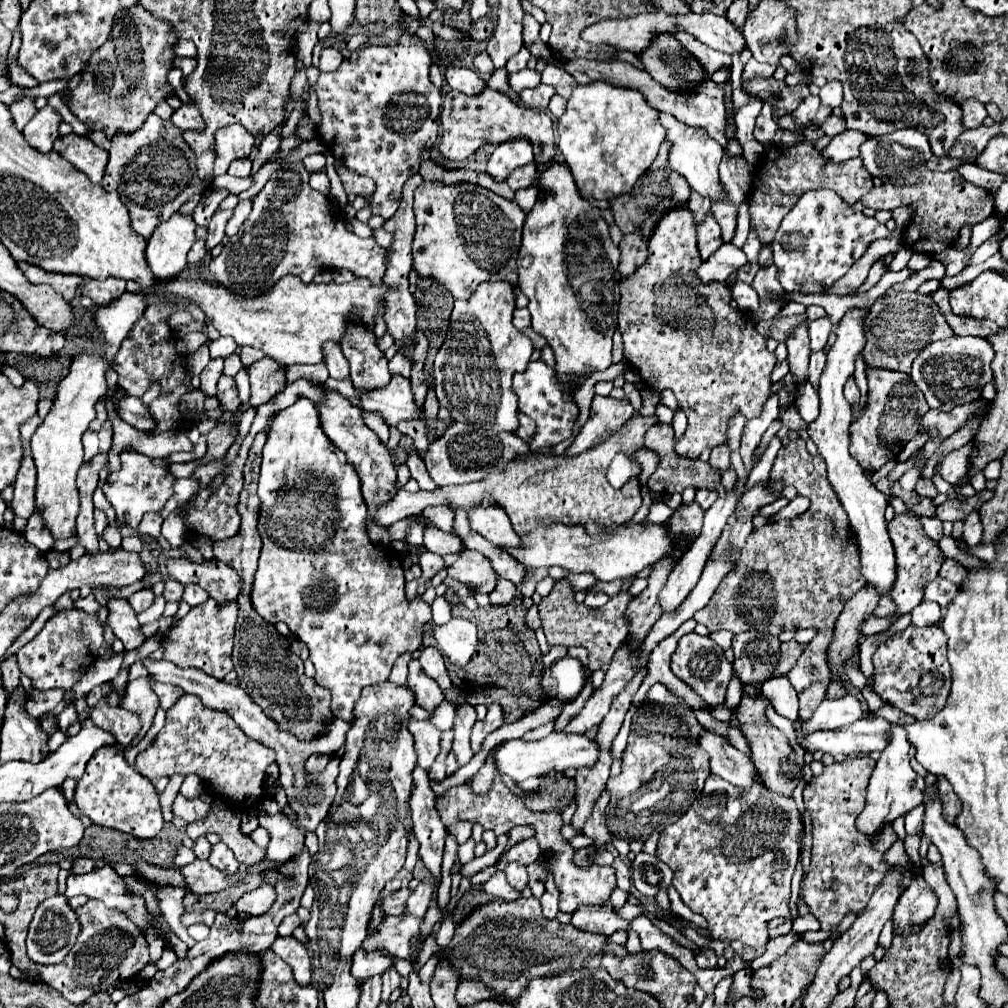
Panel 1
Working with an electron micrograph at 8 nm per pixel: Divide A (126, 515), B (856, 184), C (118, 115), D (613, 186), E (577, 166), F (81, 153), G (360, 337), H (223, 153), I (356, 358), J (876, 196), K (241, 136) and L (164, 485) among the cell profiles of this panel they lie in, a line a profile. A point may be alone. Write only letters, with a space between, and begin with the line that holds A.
A L
B
C
D E
F
G I
H K
J

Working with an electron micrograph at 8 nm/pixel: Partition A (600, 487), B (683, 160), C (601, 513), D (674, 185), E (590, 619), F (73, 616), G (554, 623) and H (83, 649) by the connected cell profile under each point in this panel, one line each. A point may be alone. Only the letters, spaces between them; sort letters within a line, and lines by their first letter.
A C
B
D
E G
F H

